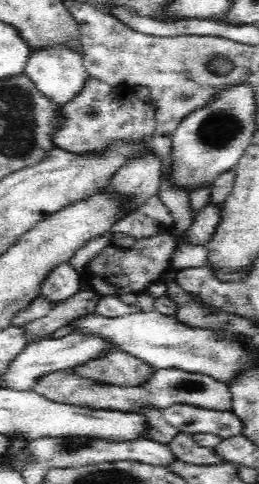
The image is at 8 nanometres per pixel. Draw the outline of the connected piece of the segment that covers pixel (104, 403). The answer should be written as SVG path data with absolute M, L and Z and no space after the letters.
M64 367L41 374L33 380L31 389L49 401L61 402L94 410L112 410L126 413L142 413L150 408L164 410L172 405L189 404L203 409L230 411L233 406L230 387L220 384L203 374L190 374L183 370L162 370L146 384L138 387L96 381L76 371L76 367Z

